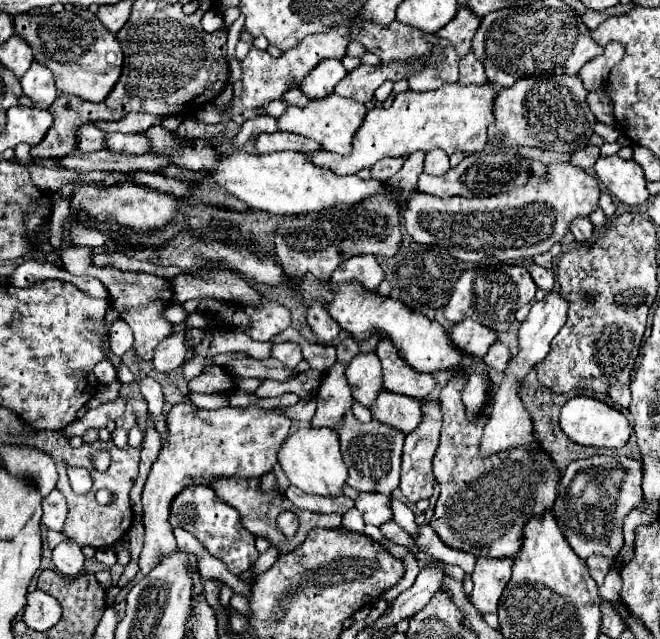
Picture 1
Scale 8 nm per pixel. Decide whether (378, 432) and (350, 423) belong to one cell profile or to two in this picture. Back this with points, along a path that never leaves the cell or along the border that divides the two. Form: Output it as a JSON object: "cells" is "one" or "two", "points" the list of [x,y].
{"cells":"one","points":[[364,429]]}

